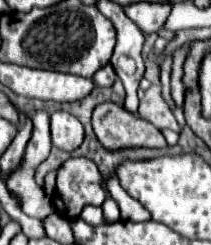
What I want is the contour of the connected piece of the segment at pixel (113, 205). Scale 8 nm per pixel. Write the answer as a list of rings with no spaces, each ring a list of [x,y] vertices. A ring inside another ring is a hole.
[[[107,198],[107,200],[101,204],[101,208],[103,208],[103,214],[105,214],[105,222],[107,222],[107,224],[109,224],[109,222],[117,222],[117,220],[121,218],[119,206],[117,206],[117,202],[115,202],[113,198]]]

